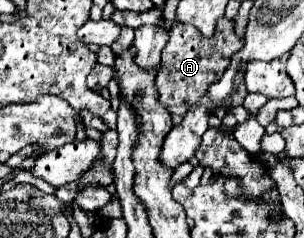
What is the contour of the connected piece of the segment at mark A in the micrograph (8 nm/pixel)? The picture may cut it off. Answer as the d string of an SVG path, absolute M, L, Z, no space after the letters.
M221 17L221 21L217 21L215 35L209 39L201 37L201 33L193 29L193 25L175 23L169 31L169 41L161 53L161 73L157 73L155 79L161 105L171 115L183 117L193 105L197 105L197 101L201 101L209 85L221 79L221 73L229 67L231 55L237 53L241 45L243 45L243 37L235 33L235 23L231 19Z

